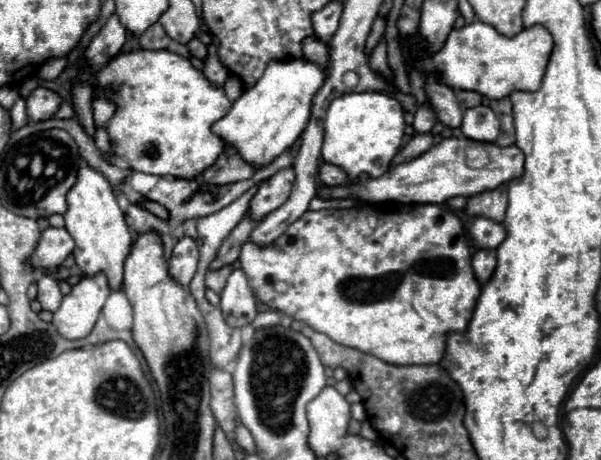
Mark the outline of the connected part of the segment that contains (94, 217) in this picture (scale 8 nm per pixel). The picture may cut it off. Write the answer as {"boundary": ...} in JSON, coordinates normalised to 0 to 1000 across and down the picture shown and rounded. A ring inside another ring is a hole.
{"boundary":[[[136,363],[130,372],[130,393],[113,420],[113,459],[106,463],[110,498],[126,524],[123,563],[133,589],[146,602],[173,593],[180,607],[183,628],[196,633],[206,615],[206,567],[220,546],[223,511],[206,476],[203,454],[193,441],[193,424],[176,393],[176,385],[150,363]]]}

